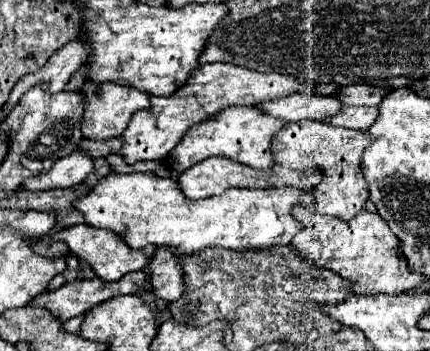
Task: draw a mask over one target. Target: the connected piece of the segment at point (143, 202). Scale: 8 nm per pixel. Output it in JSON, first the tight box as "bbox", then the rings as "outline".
{"bbox":[75,173,313,255],"outline":[[[113,173],[101,179],[87,197],[75,201],[75,209],[81,211],[93,227],[107,227],[123,233],[123,237],[127,237],[127,245],[133,245],[133,249],[143,249],[149,243],[157,247],[165,245],[189,255],[207,247],[247,251],[289,245],[301,231],[301,223],[291,215],[291,209],[295,205],[303,205],[305,197],[311,193],[313,191],[289,185],[279,189],[231,187],[223,195],[189,199],[173,179],[163,179],[153,173]]]}

